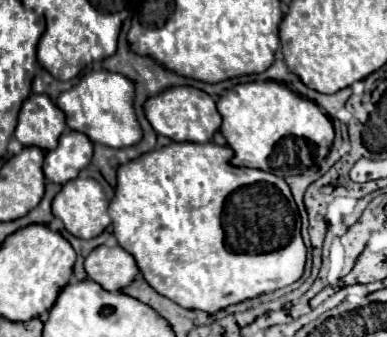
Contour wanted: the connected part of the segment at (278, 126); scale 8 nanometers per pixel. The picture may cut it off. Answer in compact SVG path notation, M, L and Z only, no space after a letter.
M239 83L217 101L217 111L223 117L221 133L235 153L231 163L269 171L277 177L301 175L305 169L319 165L329 155L335 137L331 119L317 103L293 95L283 83Z

